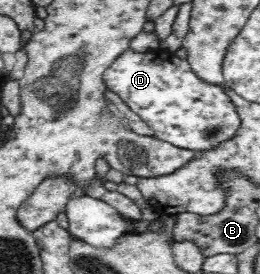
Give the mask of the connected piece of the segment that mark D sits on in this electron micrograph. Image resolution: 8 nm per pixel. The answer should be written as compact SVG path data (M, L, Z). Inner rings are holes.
M129 49L106 69L103 81L110 91L120 96L124 103L152 128L155 138L182 149L194 150L197 153L214 149L218 147L218 143L232 139L241 125L240 116L231 98L225 93L225 88L199 79L193 73L189 62L179 59L175 53L161 50L141 53Z

